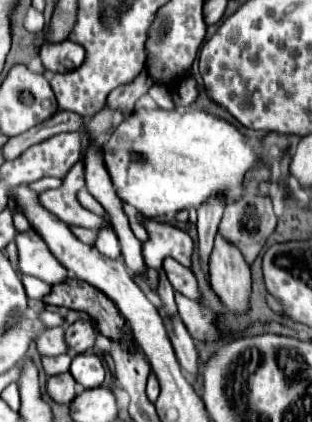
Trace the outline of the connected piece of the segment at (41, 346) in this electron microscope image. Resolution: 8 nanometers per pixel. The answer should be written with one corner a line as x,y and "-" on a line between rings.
47,328
43,334
35,338
37,352
41,356
59,356
67,352
65,338
63,338
63,328

